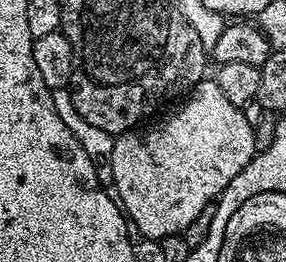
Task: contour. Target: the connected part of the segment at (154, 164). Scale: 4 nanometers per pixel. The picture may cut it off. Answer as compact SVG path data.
M216 81L200 82L180 104L165 122L158 123L153 130L133 128L119 135L112 144L110 163L112 182L116 185L115 197L129 223L135 229L137 226L148 240L165 240L179 230L180 233L187 231L189 224L219 199L230 180L234 180L234 176L238 176L238 172L242 172L242 168L246 168L246 164L257 155L253 123L250 118L248 122L241 107L226 100L226 92L222 92Z

